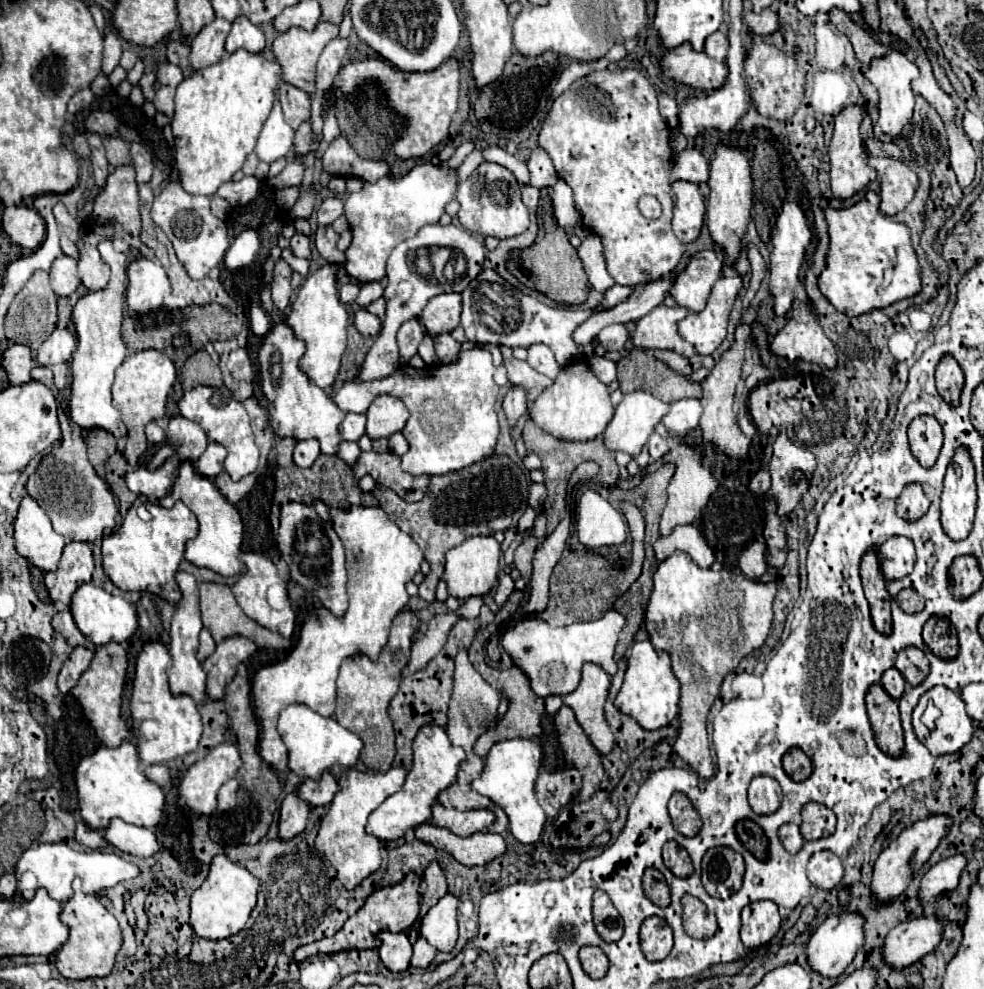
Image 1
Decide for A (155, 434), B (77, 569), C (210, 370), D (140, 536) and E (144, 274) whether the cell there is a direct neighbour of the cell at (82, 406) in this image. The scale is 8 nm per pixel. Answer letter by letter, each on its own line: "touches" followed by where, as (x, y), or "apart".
A: apart
B: apart
C: apart
D: apart
E: touches (126, 285)

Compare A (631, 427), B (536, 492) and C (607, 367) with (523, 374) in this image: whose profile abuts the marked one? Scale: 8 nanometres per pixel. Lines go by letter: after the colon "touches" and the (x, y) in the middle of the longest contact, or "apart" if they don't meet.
A: apart
B: apart
C: apart

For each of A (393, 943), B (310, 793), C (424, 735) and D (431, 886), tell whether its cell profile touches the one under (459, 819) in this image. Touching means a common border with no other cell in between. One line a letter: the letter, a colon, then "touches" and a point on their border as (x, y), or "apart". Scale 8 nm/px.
A: apart
B: apart
C: touches (431, 810)
D: apart

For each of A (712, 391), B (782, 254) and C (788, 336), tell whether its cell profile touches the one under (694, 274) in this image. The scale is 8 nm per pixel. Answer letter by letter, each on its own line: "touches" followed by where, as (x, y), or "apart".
A: apart
B: apart
C: apart

